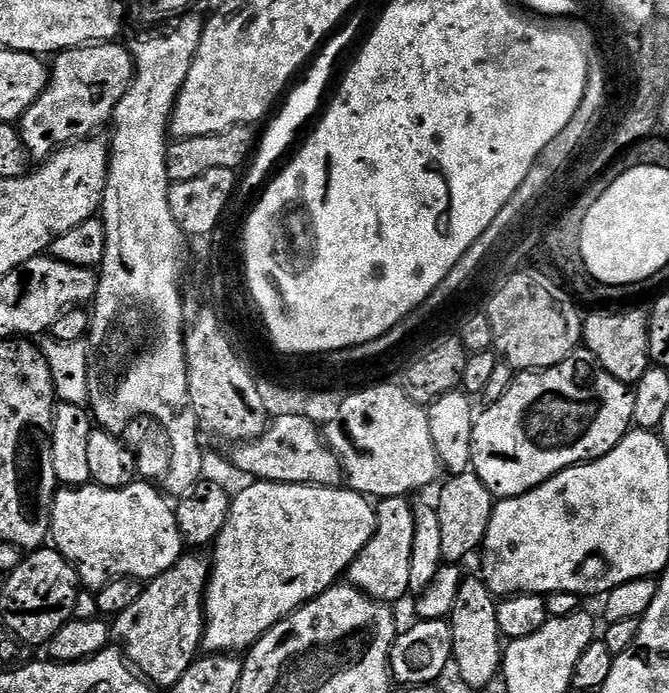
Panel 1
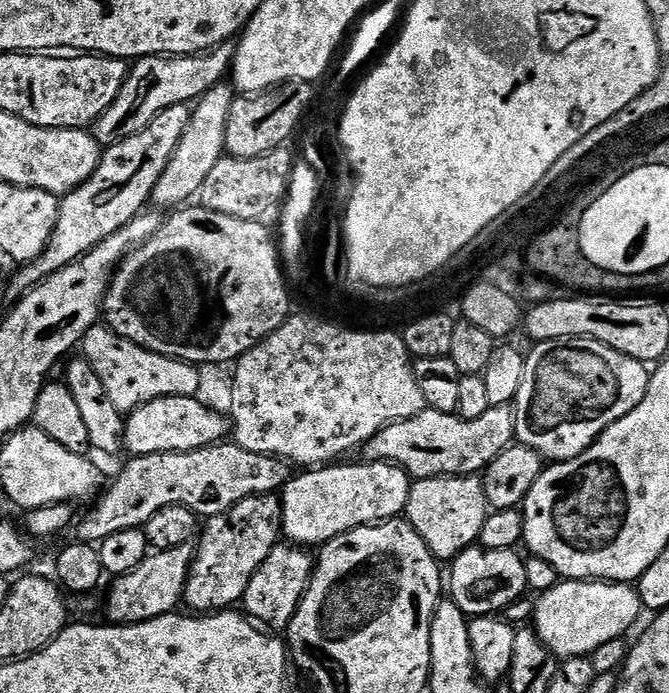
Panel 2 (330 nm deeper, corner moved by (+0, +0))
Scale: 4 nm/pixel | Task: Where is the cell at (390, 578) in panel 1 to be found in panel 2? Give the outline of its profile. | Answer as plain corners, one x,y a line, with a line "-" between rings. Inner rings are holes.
479,475
439,476
413,483
403,515
411,528
418,530
437,561
448,562
479,541
489,511
484,482

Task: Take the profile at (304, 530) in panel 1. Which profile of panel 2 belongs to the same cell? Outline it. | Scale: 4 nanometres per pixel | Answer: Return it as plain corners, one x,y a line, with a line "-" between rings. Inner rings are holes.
336,462
331,466
320,466
315,470
304,470
301,476
293,475
289,479
287,486
282,490
282,499
280,505
282,506
282,522
280,527
282,529
282,536
285,541
291,542
297,546
312,546
308,544
316,544
315,546
323,546
328,541
338,538
342,534
346,534
355,528
365,528
368,524
383,524
385,520
395,520
401,515
408,501
408,495
412,489
413,481
402,471
397,464
386,464
383,462
359,462
360,464
344,464
348,462

